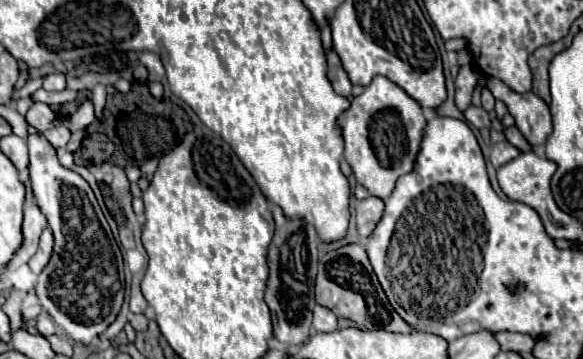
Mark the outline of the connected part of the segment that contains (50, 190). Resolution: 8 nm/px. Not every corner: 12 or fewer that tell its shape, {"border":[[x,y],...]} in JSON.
{"border":[[29,133],[55,235],[35,291],[91,343],[123,305],[121,251],[89,183]]}

